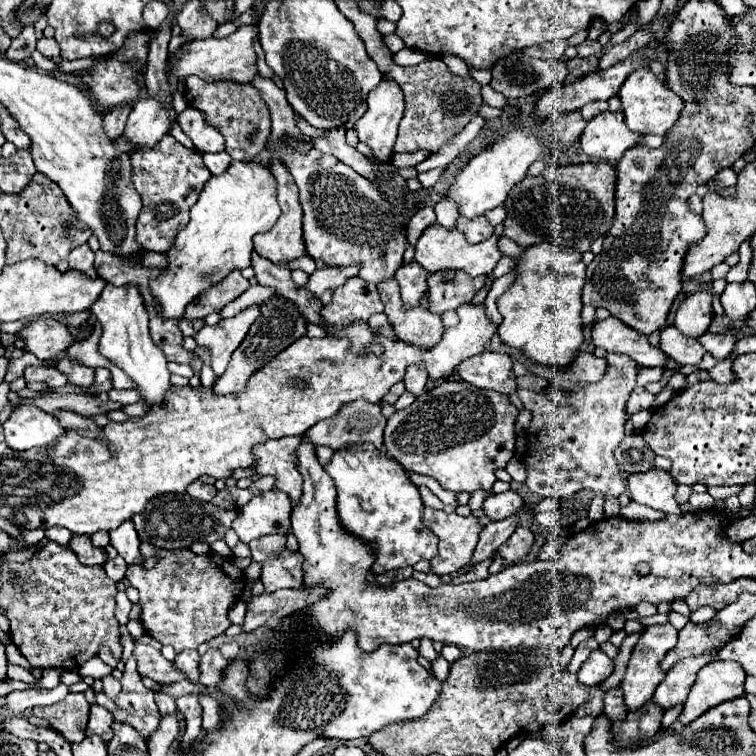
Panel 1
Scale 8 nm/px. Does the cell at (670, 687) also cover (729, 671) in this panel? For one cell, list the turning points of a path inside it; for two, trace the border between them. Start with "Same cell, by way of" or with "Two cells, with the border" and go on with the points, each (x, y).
Two cells, with the border (684, 703), (693, 687), (694, 681), (697, 679), (699, 670), (713, 662), (715, 657)

